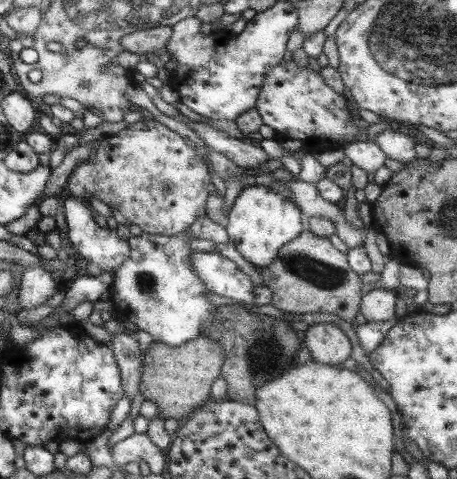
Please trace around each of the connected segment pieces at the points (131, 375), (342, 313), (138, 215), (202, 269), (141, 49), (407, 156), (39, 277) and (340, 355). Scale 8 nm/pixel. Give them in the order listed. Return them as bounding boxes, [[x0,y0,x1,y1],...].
[[110,333,142,399],[255,230,361,322],[65,117,213,236],[189,252,254,306],[119,24,171,56],[372,129,416,164],[18,266,55,310],[301,323,351,365]]

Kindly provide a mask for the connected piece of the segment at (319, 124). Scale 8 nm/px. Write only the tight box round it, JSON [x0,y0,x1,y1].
[254,61,357,156]

